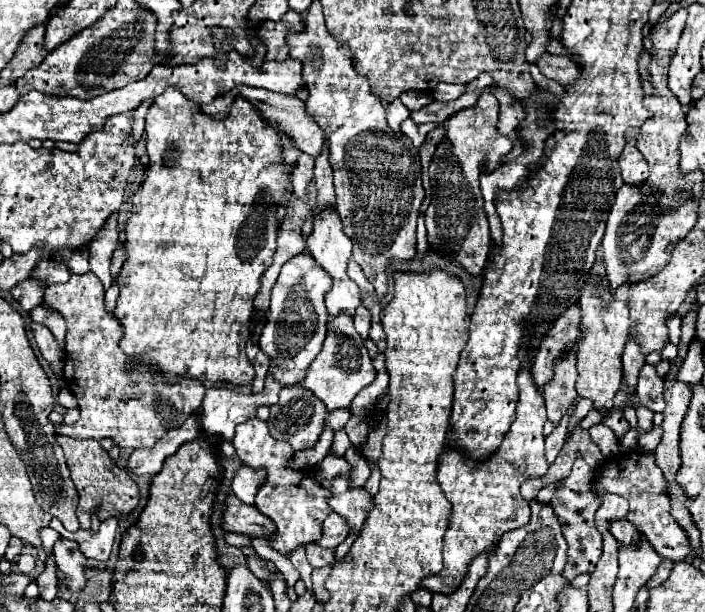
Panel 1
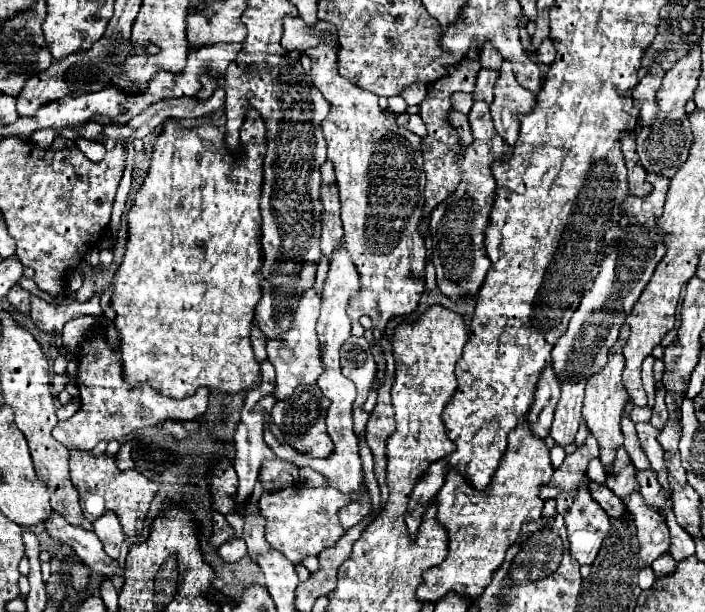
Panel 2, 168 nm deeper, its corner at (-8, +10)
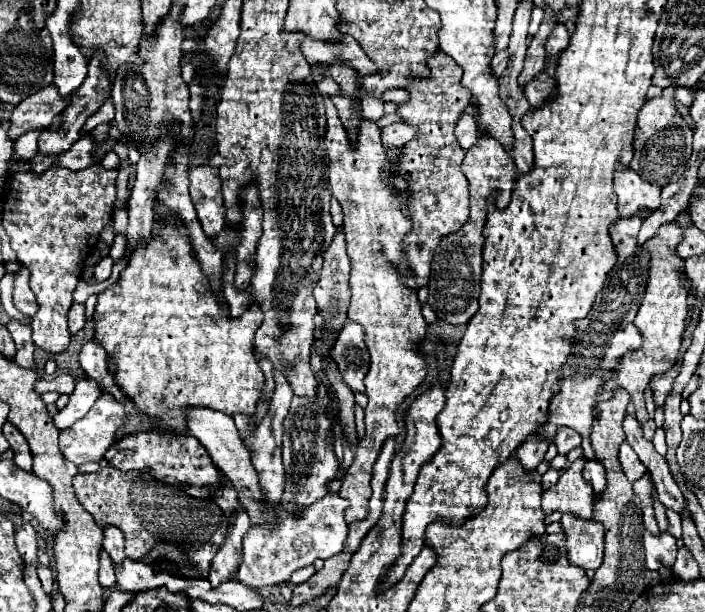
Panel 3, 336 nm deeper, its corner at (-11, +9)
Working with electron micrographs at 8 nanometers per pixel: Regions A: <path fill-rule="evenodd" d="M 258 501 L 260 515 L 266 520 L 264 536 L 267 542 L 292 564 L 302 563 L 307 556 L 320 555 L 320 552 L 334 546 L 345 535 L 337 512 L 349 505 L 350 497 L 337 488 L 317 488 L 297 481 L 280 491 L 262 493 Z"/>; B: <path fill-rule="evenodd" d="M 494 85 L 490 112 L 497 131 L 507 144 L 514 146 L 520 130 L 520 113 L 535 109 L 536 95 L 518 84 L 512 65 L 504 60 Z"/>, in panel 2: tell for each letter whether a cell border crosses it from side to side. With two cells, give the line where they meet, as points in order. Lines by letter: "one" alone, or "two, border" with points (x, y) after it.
A: one
B: one

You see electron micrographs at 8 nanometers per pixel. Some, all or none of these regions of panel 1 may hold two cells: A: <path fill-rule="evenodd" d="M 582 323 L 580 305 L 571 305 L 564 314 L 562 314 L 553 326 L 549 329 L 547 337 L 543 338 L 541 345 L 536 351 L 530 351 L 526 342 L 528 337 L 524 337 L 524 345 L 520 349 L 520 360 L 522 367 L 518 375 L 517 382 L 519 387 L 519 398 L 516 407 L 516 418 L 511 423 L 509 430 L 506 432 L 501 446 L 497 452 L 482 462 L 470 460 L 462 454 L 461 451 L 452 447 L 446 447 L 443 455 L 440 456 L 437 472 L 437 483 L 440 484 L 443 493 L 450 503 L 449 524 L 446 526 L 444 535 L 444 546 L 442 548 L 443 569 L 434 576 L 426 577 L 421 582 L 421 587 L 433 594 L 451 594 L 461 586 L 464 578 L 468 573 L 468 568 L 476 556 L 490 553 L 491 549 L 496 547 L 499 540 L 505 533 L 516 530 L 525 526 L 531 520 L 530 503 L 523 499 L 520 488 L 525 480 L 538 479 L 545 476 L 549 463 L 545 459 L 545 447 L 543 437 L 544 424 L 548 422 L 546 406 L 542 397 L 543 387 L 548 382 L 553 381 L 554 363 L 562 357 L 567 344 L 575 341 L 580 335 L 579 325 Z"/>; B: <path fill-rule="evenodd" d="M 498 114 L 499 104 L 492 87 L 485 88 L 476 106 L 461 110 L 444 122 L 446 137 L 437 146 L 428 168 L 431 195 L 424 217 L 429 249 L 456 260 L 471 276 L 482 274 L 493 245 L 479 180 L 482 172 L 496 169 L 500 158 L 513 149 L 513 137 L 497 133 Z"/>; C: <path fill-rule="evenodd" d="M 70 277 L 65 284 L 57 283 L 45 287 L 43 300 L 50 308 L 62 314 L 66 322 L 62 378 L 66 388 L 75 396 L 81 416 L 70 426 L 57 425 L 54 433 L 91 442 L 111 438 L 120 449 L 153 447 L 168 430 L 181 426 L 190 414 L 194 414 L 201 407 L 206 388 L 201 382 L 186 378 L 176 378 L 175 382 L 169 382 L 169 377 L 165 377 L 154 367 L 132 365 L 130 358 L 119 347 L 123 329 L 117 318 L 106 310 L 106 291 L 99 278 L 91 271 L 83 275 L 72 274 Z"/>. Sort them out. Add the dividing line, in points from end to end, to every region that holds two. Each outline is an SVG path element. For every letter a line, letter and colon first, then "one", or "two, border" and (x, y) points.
A: two, border (533, 352), (530, 365), (531, 379), (533, 385), (541, 393)
B: one
C: one

